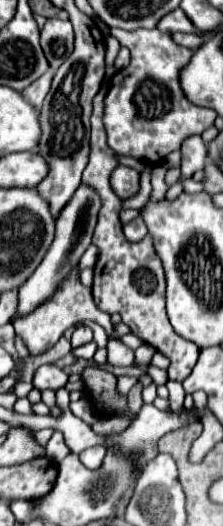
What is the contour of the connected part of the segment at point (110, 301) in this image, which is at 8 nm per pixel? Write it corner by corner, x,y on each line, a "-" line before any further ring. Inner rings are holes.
100,91
94,97
94,111
90,118
90,163
82,175
82,183
92,187
102,199
98,223
92,233
92,243
100,251
98,261
94,265
94,287
92,287
94,301
100,311
120,313
122,323
126,323
136,337
140,337
144,343
148,343
150,347
154,347
156,351
160,351
162,355
166,355
170,359
168,377
176,379
176,381
184,381
198,361
200,347
192,341
182,339
172,329
172,325
168,321
166,307
164,307
166,281
164,281
162,263
160,263
158,255
154,255
152,239
144,237
138,243
130,243
122,235
120,217
118,217
122,199
118,199
114,195
114,191
110,191
110,183
108,183
110,171
118,165
118,161
114,157
114,151
110,151
110,147
106,147
106,133
102,131
102,111
104,111
104,91

